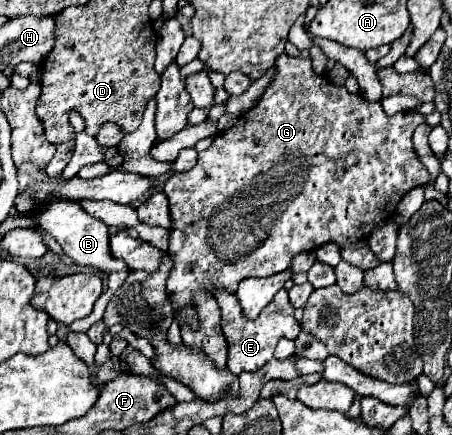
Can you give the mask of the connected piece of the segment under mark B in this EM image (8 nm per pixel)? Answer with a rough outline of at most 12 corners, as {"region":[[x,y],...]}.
{"region":[[18,196],[16,210],[40,208],[38,226],[76,266],[128,270],[110,252],[108,226],[70,200],[42,208]]}

